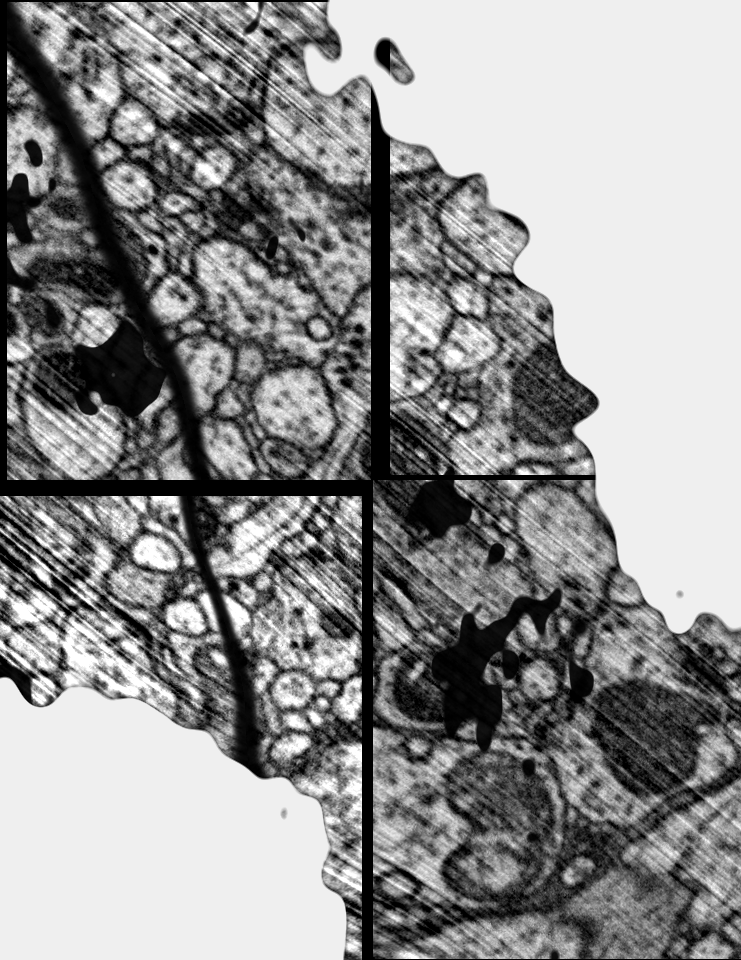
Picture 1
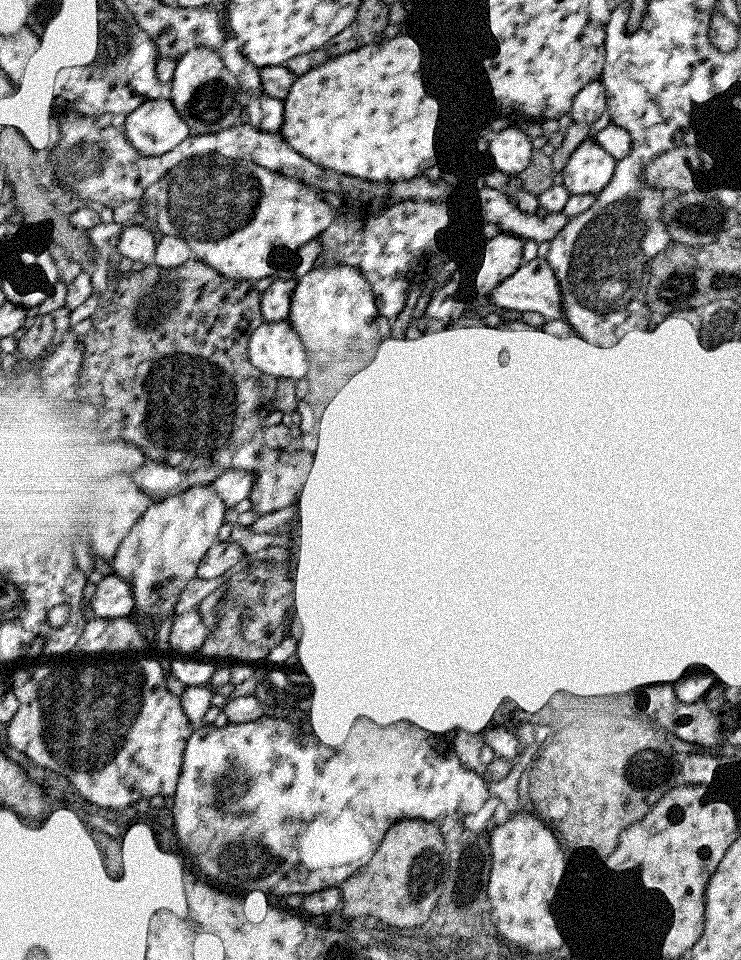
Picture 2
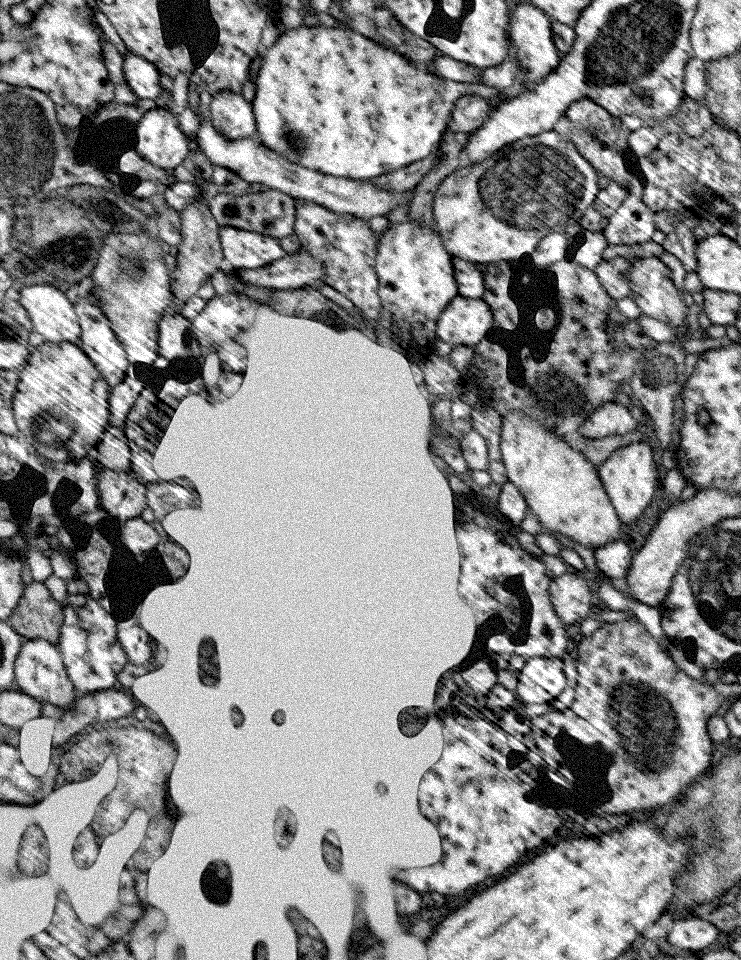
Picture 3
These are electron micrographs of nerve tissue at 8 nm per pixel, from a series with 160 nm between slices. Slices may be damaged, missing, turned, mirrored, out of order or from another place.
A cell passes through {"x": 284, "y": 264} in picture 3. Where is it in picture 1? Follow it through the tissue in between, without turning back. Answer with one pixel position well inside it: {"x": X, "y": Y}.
{"x": 174, "y": 299}

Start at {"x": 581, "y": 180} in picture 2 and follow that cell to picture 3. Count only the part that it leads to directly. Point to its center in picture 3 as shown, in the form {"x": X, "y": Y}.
{"x": 158, "y": 137}

